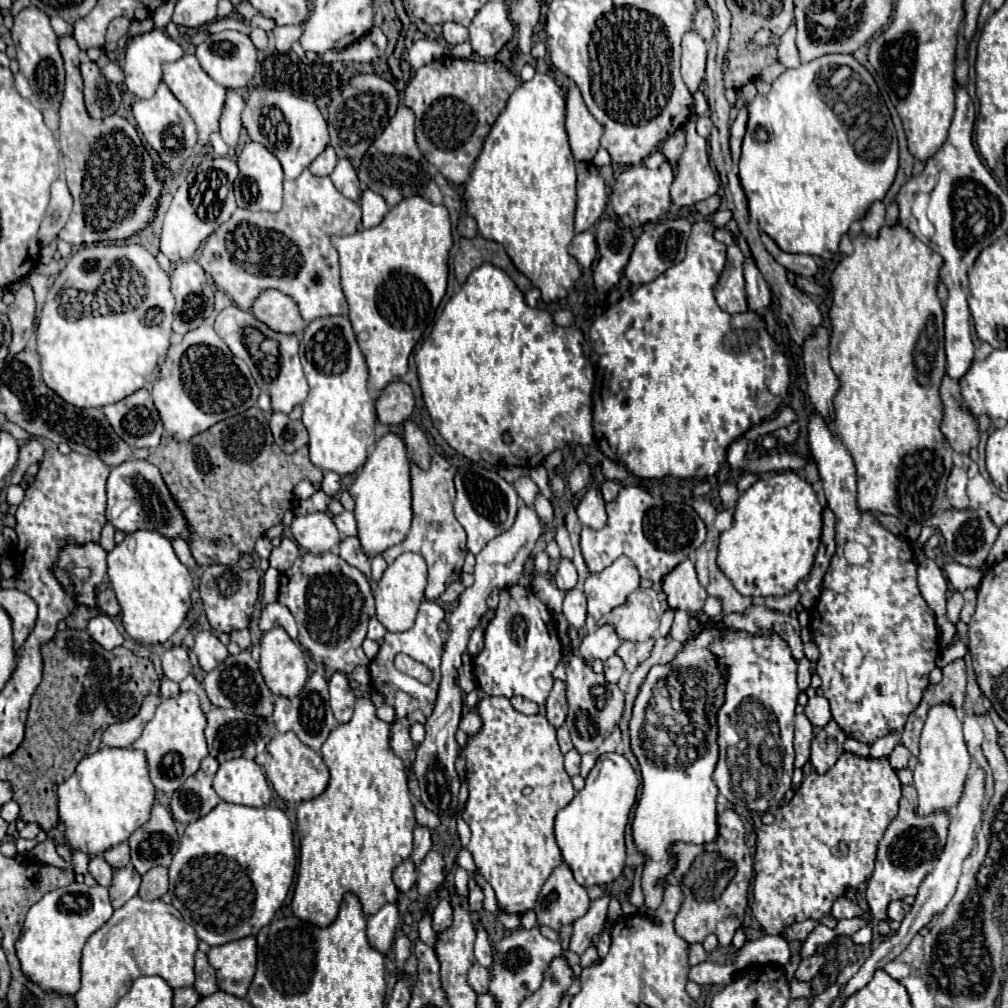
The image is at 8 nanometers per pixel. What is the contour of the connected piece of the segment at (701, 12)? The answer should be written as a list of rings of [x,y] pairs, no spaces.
[[[701,6],[695,14],[695,30],[705,38],[705,40],[711,40],[713,36],[713,28],[715,28],[715,22],[713,22],[713,14],[707,6]]]

